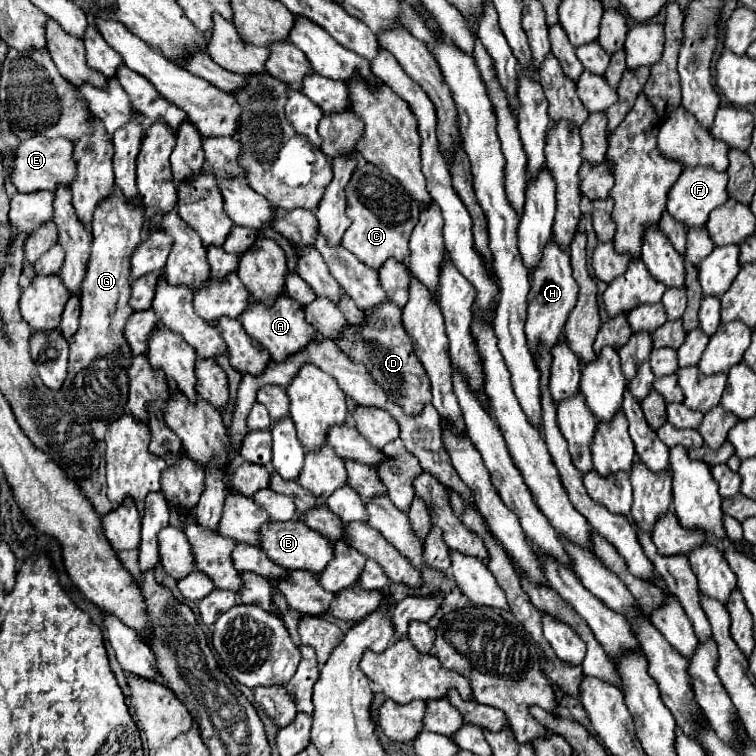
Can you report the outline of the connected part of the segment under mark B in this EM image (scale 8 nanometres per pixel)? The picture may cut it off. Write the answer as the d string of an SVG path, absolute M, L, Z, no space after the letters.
M300 521L264 523L260 527L260 547L274 563L290 571L306 569L312 573L320 573L332 559L332 543L324 535L318 535L318 531L310 531L310 527L306 527Z

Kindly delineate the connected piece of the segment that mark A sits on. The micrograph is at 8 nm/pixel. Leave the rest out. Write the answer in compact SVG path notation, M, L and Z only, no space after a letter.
M280 293L270 307L266 307L260 301L252 301L248 305L248 309L240 315L240 321L244 325L244 331L250 337L254 337L264 349L268 349L272 361L284 361L288 355L296 353L304 345L308 345L316 335L314 327L310 327L310 323L306 323L302 307L298 307L298 303L294 303L294 299L288 299L286 293Z

